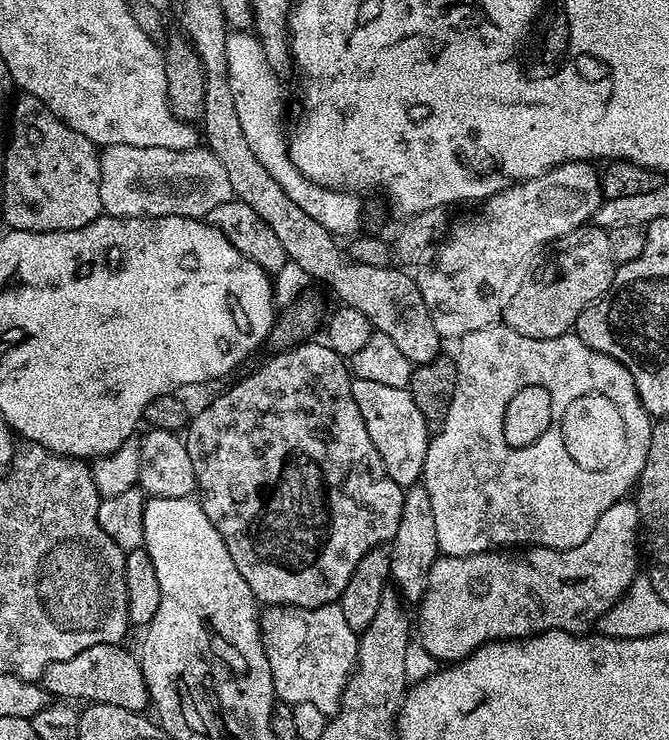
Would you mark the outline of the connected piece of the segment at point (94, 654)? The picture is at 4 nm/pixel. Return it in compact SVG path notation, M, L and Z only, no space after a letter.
M120 644L90 646L90 650L74 654L74 658L54 662L44 671L42 686L48 691L49 697L59 698L64 702L84 700L88 704L122 706L126 710L139 713L143 713L144 707L147 709L150 704L140 661Z

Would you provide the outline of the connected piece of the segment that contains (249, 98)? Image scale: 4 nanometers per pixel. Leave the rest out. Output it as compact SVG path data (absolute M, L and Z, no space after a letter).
M248 30L229 31L226 38L226 66L228 67L228 77L230 78L230 90L234 90L234 106L238 110L238 122L242 122L242 134L246 142L250 142L250 150L262 162L265 170L274 170L278 166L274 146L286 135L284 129L284 90L280 86L281 77L266 62L266 54L262 50L259 39Z

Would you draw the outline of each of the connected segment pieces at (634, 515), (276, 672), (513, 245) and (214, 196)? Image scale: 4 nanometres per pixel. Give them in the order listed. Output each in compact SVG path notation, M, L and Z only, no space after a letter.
M625 498L619 500L614 506L610 506L610 510L606 510L606 514L602 514L602 518L598 518L598 526L590 534L590 538L586 538L586 542L582 542L582 546L574 546L565 552L553 548L528 546L523 550L489 550L473 556L441 555L434 562L434 566L430 566L428 588L424 591L424 597L420 599L418 605L418 611L420 611L420 644L434 659L444 660L440 662L455 662L465 660L471 652L478 650L484 644L489 644L491 640L519 640L525 636L539 636L540 633L550 630L562 630L563 632L575 632L577 634L587 633L602 618L602 614L606 614L606 610L610 610L618 603L624 596L624 591L630 586L630 582L634 582L634 578L638 575L639 568L636 567L639 564L641 567L642 552L641 549L640 552L636 549L636 539L639 541L641 536L640 511L636 509L635 503L631 499Z
M339 603L317 608L294 608L291 606L268 606L260 612L260 641L266 650L266 662L270 662L272 681L277 701L291 706L310 703L318 706L328 718L336 715L344 687L353 674L358 658L360 641L358 633L346 622Z
M571 160L569 164L559 164L552 171L545 172L543 176L521 180L512 187L489 196L477 207L480 209L473 216L464 216L457 224L455 221L451 225L446 239L435 249L436 256L440 259L436 269L428 268L418 276L422 298L430 314L436 319L436 329L441 338L452 335L455 337L457 333L463 334L470 327L470 321L464 316L452 320L452 300L456 300L458 307L464 308L468 300L479 298L480 292L476 288L508 288L506 290L508 296L518 294L518 290L529 279L528 271L532 268L532 259L547 244L570 235L572 231L575 233L583 229L591 221L592 215L600 209L604 200L604 192L600 189L600 172L592 168L595 167L587 160Z
M107 145L100 152L100 193L102 194L102 206L104 212L110 216L191 216L193 218L204 218L214 206L233 199L230 178L226 178L226 170L222 162L210 151L207 146L197 146L190 150L162 150L158 146L118 146Z

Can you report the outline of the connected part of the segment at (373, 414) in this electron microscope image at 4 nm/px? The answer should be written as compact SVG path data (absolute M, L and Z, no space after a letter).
M353 379L352 393L354 402L358 402L362 422L366 422L366 434L370 434L370 442L374 442L374 450L378 450L382 458L382 466L386 466L386 474L390 474L402 489L419 485L424 475L430 426L426 418L422 418L422 410L414 406L414 398L407 388Z

